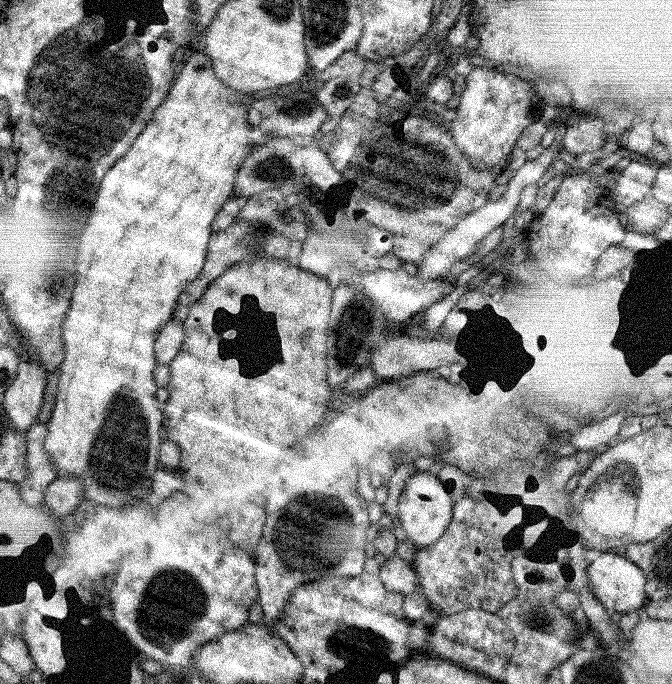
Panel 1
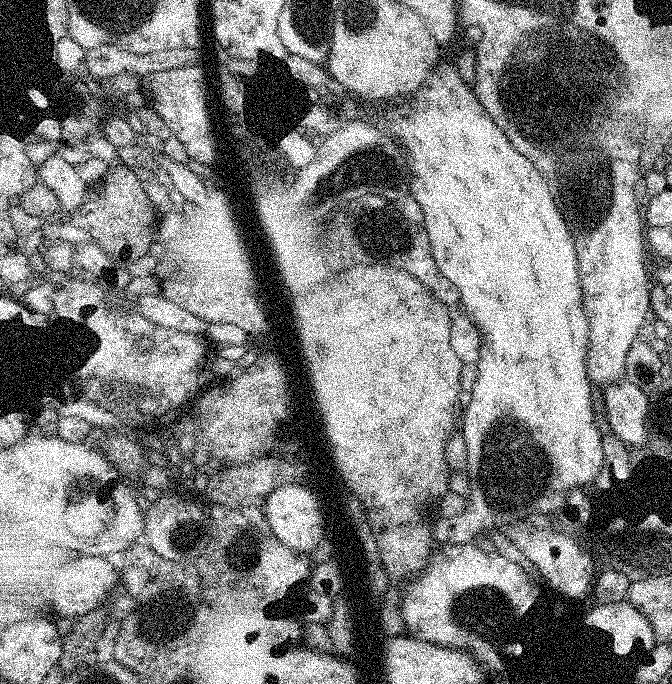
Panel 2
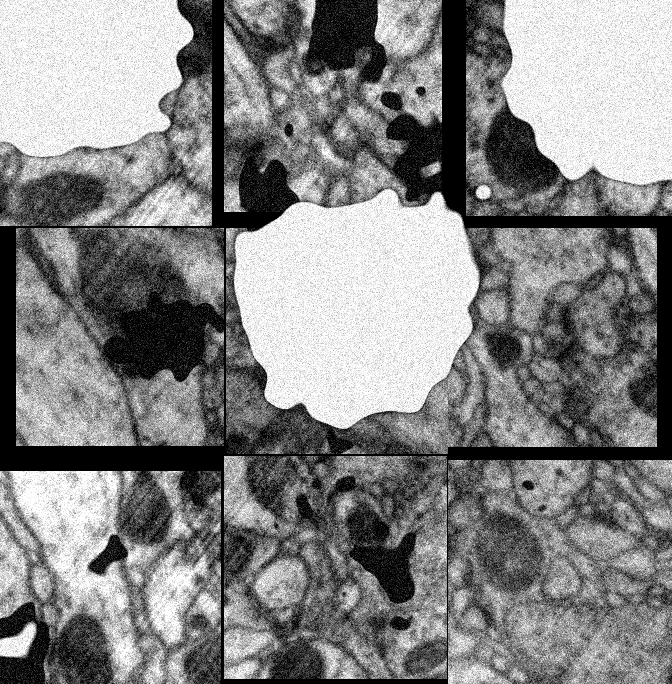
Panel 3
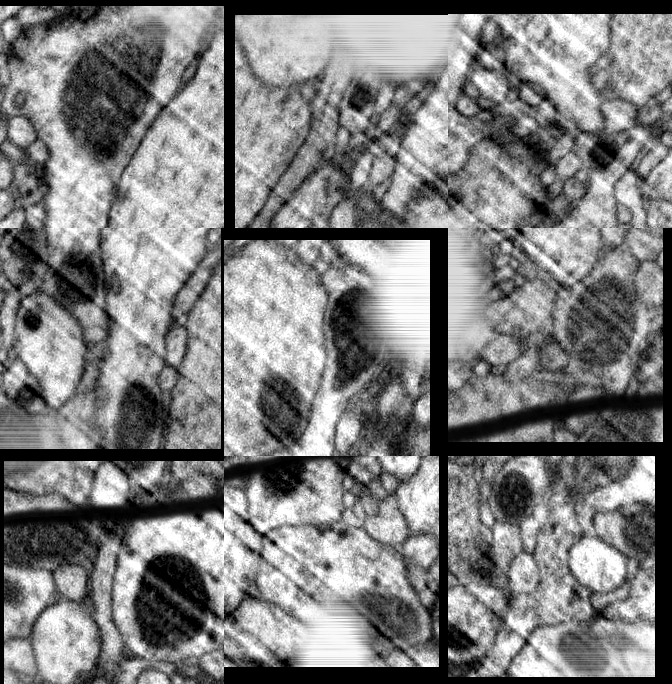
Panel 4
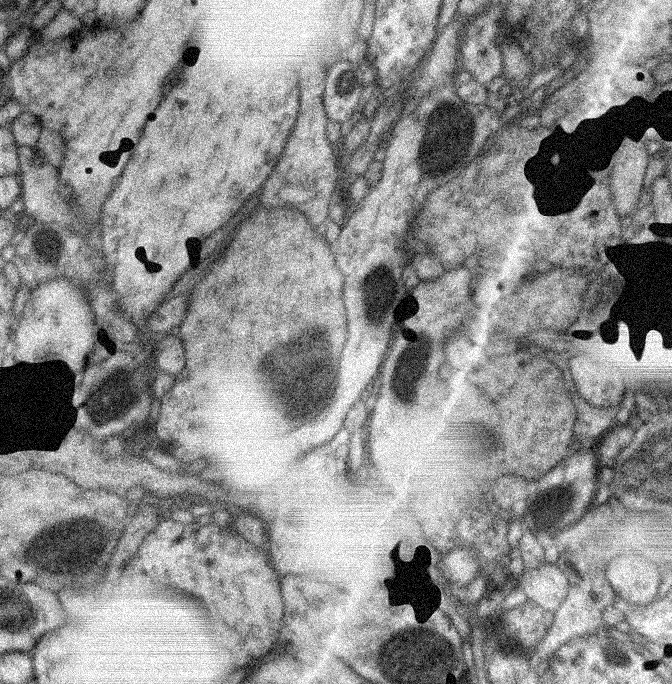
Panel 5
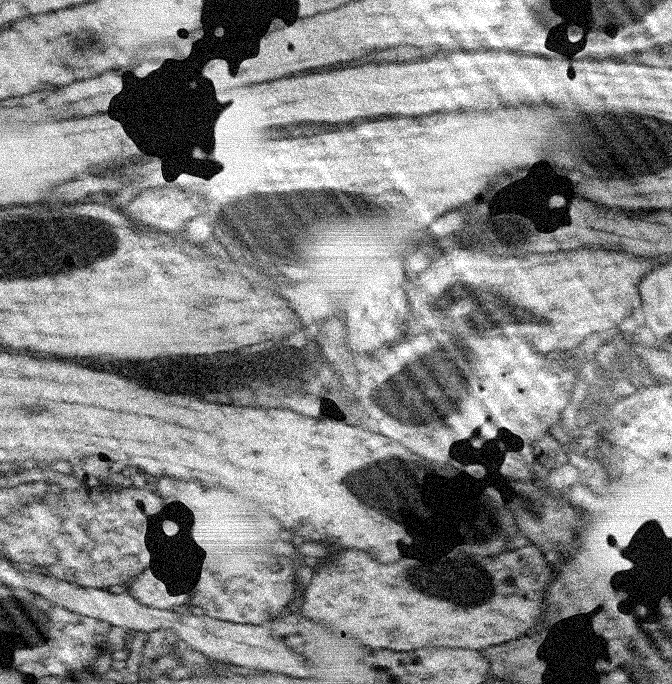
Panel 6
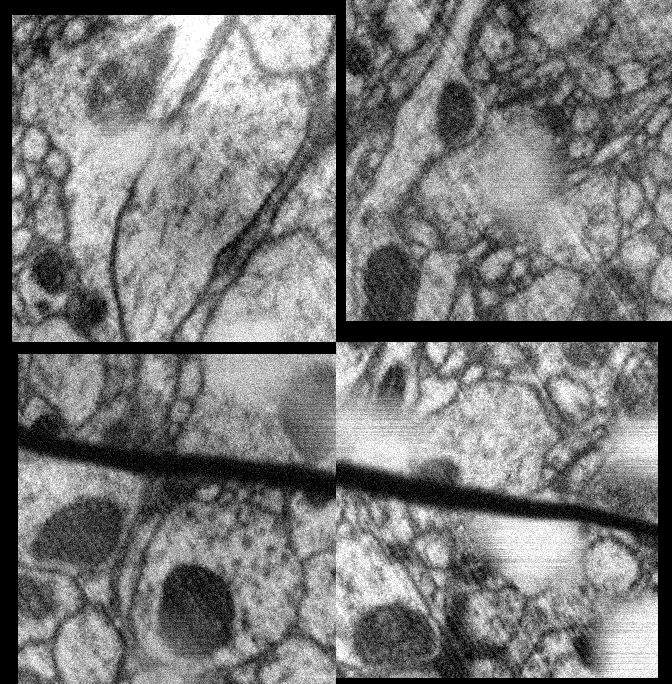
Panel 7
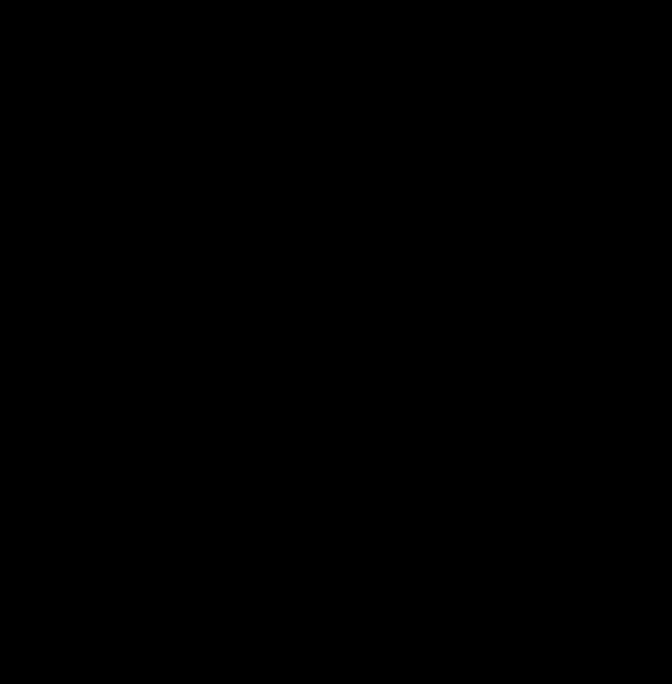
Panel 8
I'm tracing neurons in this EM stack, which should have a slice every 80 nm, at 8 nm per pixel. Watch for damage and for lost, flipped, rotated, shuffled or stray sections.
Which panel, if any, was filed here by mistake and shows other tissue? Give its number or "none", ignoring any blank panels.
6

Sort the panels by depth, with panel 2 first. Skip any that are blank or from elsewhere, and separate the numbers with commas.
2, 1, 3, 4, 7, 5

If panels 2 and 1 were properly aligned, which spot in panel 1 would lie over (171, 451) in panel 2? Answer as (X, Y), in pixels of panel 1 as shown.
(534, 451)

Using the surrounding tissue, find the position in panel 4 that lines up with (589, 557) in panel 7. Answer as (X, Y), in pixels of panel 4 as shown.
(580, 555)

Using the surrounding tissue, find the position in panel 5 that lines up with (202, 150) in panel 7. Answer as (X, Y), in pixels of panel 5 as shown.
(187, 138)

